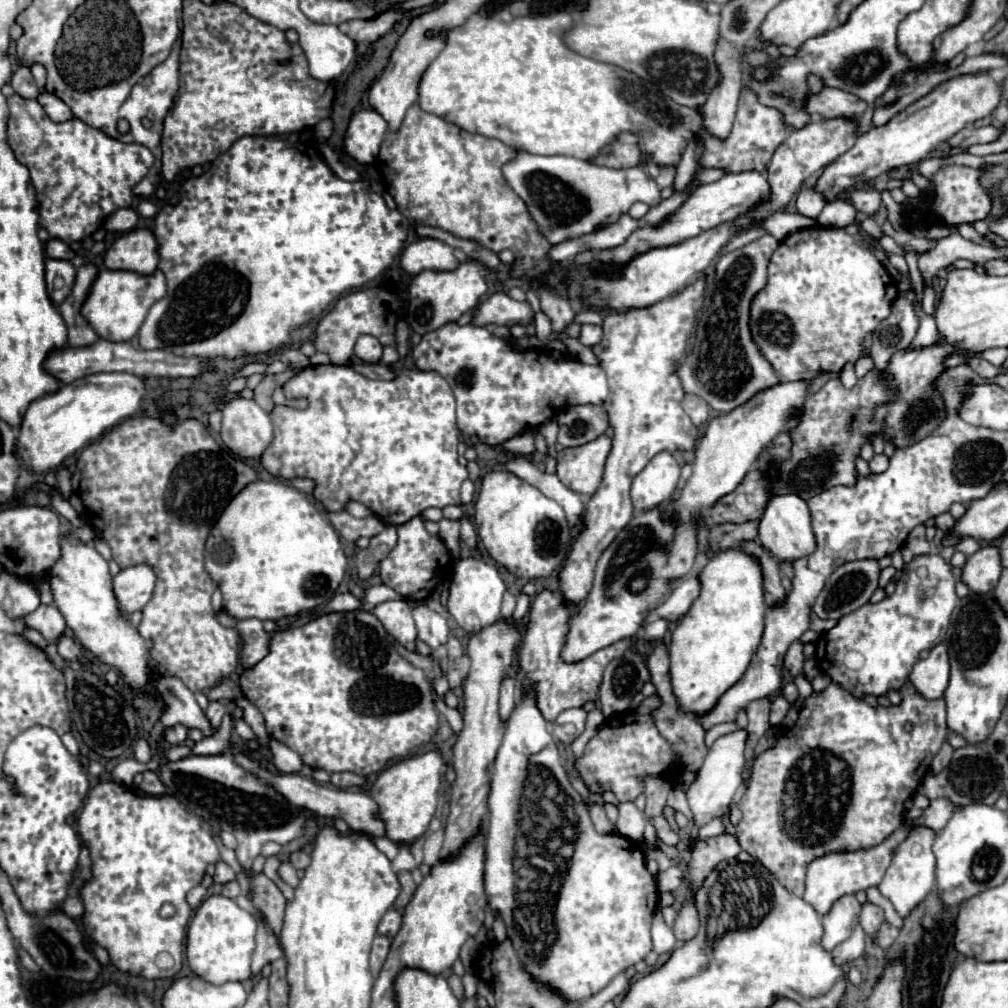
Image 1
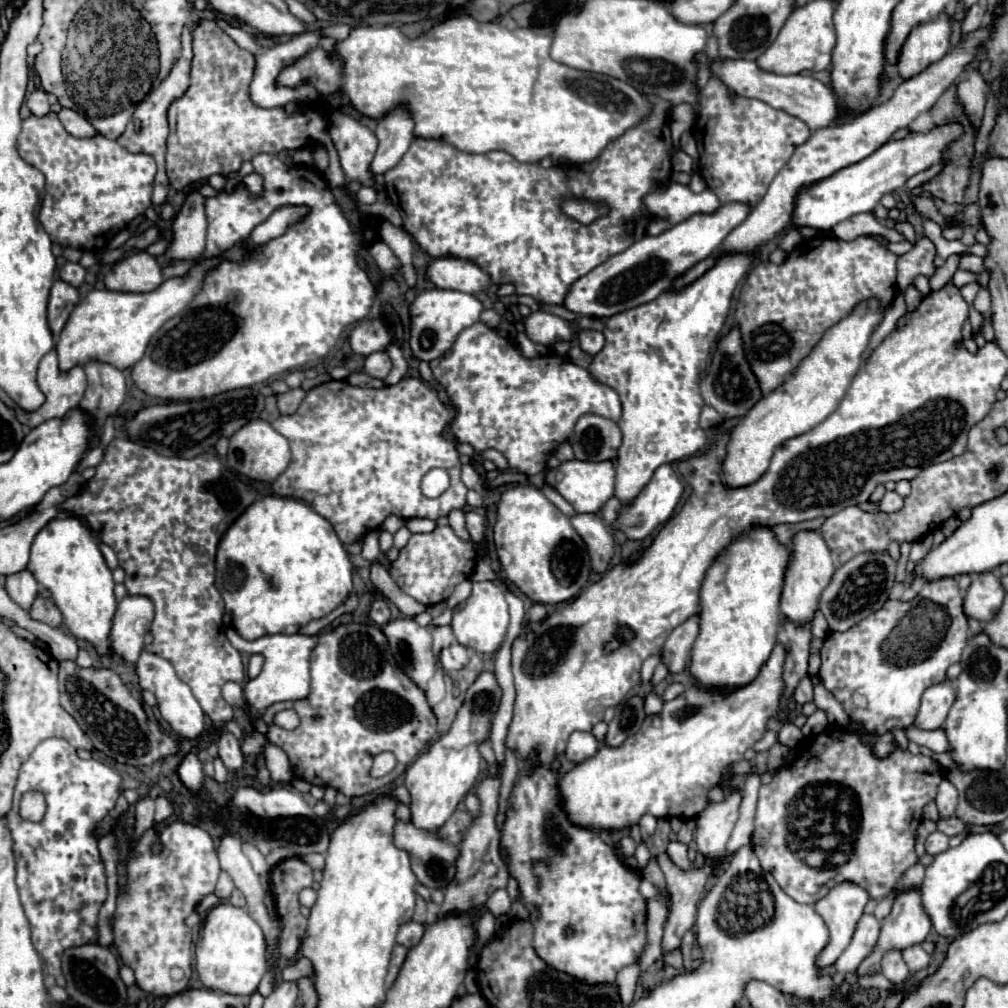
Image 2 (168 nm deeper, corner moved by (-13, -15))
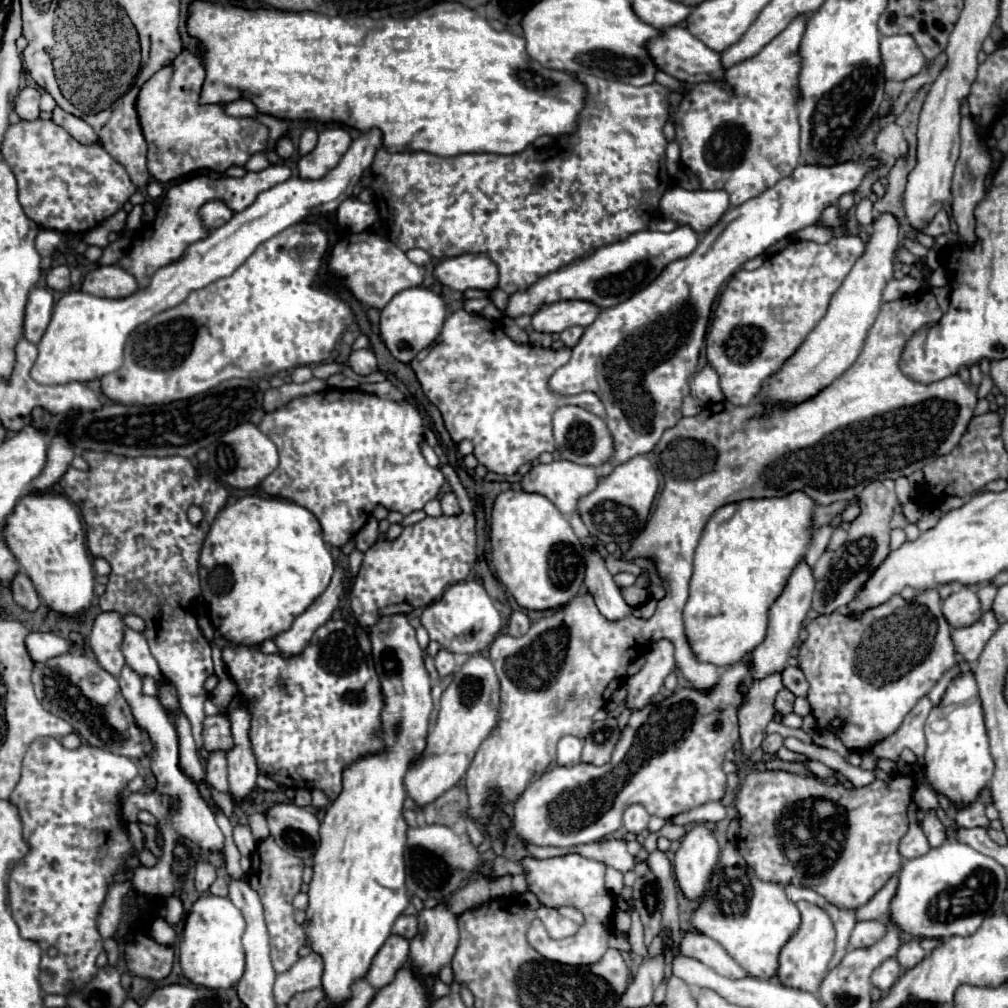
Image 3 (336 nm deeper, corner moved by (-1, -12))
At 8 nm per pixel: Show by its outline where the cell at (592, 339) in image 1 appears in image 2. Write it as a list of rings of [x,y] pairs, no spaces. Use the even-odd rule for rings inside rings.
[[[580,331],[578,333],[578,345],[590,355],[600,353],[604,343],[606,343],[606,339],[604,339],[604,335],[600,331]]]

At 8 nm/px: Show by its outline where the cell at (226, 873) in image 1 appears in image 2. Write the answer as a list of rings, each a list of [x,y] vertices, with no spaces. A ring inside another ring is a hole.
[[[220,873],[220,879],[218,879],[218,885],[216,885],[216,895],[222,899],[222,901],[226,901],[228,897],[230,897],[230,893],[234,891],[234,883],[232,883],[232,877],[228,875],[228,873]]]

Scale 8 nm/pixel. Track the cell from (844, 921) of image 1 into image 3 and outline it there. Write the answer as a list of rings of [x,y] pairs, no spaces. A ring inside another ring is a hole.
[[[868,920],[868,922],[858,922],[852,930],[850,936],[850,946],[852,948],[868,948],[876,944],[882,936],[886,934],[886,924],[884,920]]]

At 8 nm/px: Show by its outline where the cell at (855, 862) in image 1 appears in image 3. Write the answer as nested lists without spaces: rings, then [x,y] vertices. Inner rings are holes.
[[[806,900],[796,902],[796,908],[800,910],[802,920],[800,920],[798,930],[790,936],[790,940],[780,950],[776,976],[782,986],[816,994],[824,976],[828,974],[828,962],[832,960],[832,954],[834,954],[834,926],[822,908]]]

